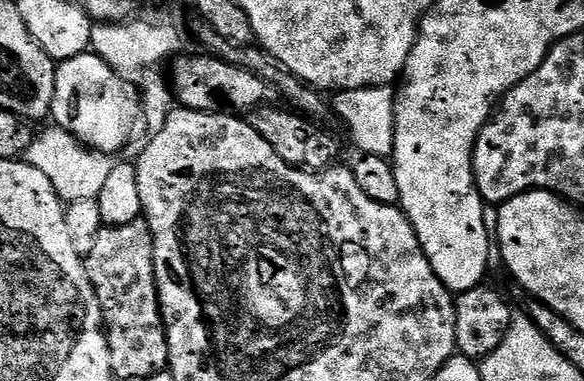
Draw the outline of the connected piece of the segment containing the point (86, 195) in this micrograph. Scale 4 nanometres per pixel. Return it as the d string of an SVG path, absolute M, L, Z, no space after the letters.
M50 130L43 131L40 135L38 132L32 138L25 162L33 165L33 169L41 169L41 173L49 177L49 185L53 185L53 189L64 204L98 199L109 173L113 173L116 160L112 156L104 155L102 151L92 151L90 147L83 146L67 131Z

